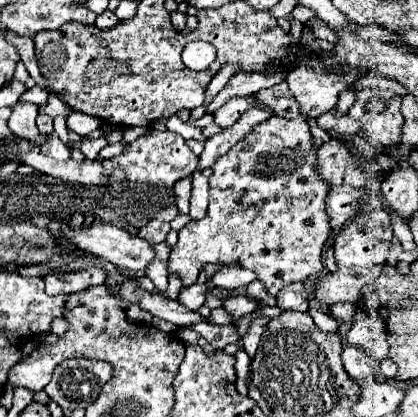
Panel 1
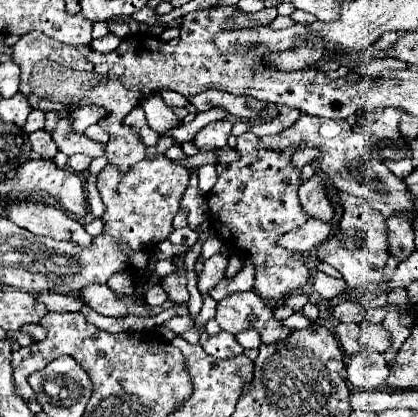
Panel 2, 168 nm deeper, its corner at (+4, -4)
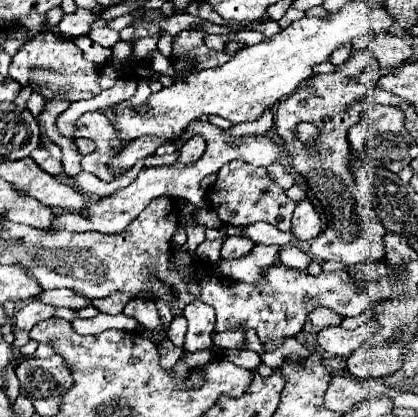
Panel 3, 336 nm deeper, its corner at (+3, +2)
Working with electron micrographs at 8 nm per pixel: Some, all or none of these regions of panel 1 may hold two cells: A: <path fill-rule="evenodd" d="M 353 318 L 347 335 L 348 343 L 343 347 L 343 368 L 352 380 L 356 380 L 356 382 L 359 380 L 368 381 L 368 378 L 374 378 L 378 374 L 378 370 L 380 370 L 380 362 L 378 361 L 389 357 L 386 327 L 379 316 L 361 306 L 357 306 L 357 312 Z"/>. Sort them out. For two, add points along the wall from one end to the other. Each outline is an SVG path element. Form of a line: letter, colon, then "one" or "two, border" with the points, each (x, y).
A: two, border (347, 345), (360, 346), (378, 360)

